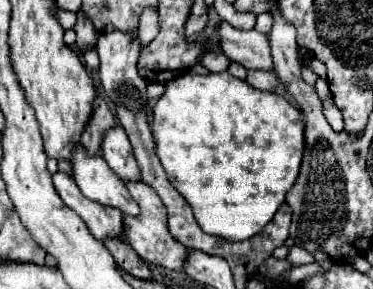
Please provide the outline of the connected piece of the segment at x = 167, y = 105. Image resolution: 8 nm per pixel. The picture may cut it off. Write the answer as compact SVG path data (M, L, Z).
M185 72L179 78L169 80L163 96L151 110L151 132L155 152L163 162L167 178L193 208L199 226L207 234L231 242L247 240L271 222L275 210L285 202L303 158L303 114L299 114L299 110L283 96L255 90L229 72Z

